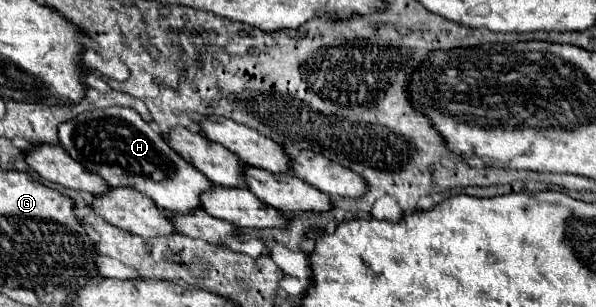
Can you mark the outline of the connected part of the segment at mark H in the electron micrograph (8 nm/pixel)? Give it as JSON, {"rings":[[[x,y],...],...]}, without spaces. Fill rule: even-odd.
{"rings":[[[105,108],[105,110],[93,110],[93,112],[83,112],[71,122],[63,122],[59,126],[59,142],[71,154],[75,160],[83,160],[83,164],[91,170],[97,172],[101,178],[105,178],[113,188],[117,186],[129,186],[139,190],[141,194],[149,196],[159,208],[173,212],[173,214],[189,214],[201,208],[199,196],[207,190],[213,188],[213,184],[203,176],[195,166],[189,162],[183,162],[171,146],[167,146],[167,140],[155,132],[133,108]]]}

